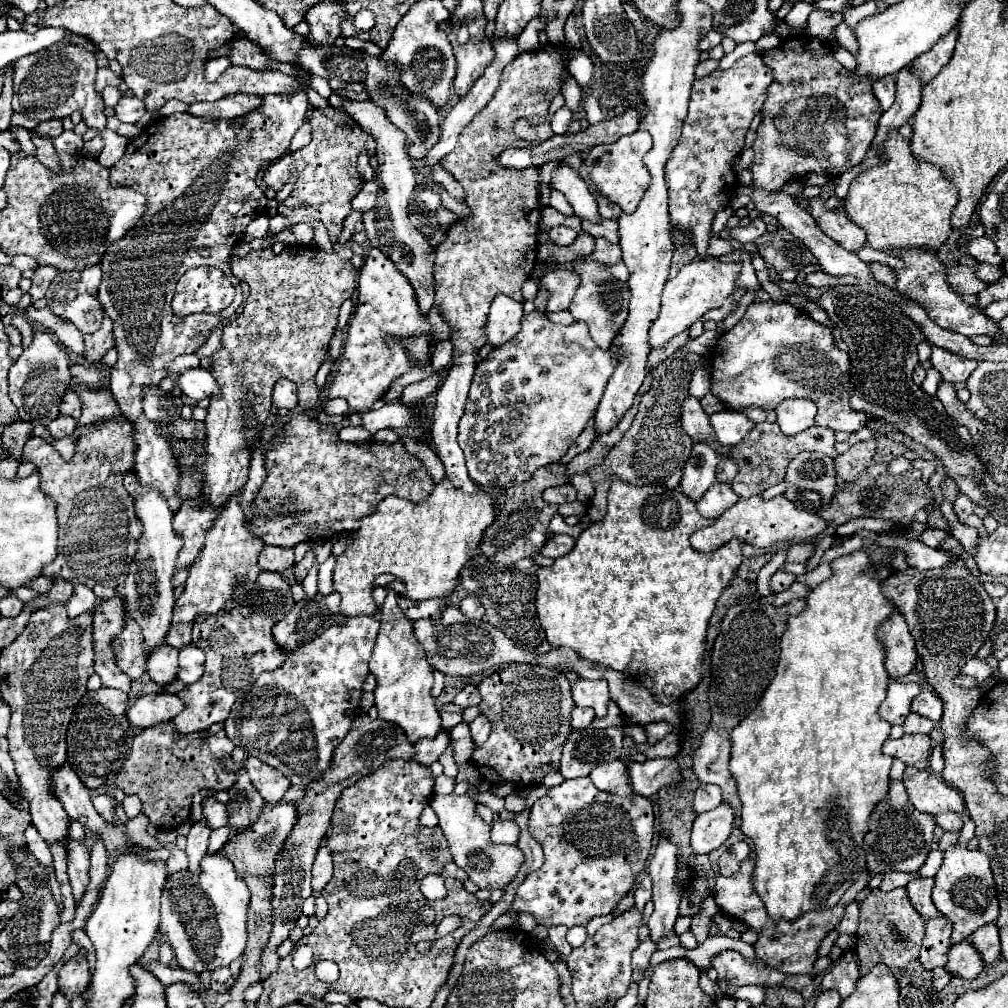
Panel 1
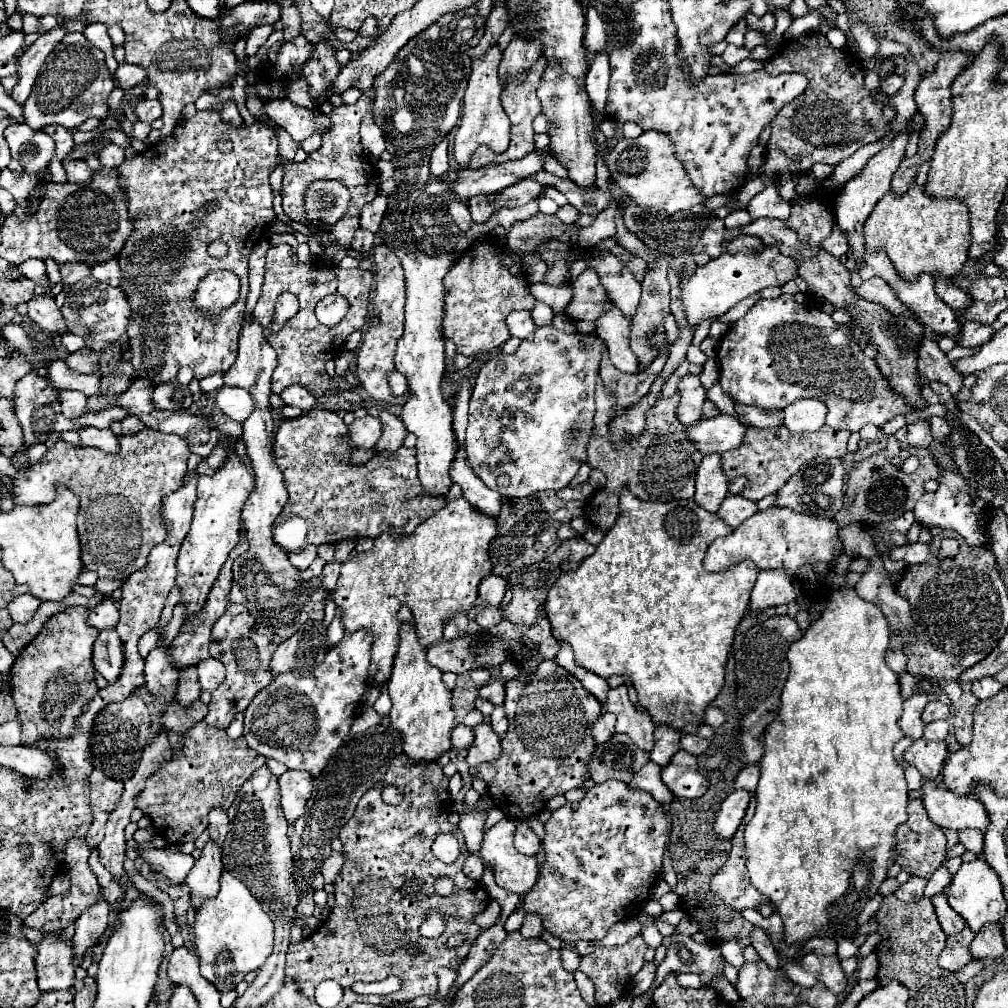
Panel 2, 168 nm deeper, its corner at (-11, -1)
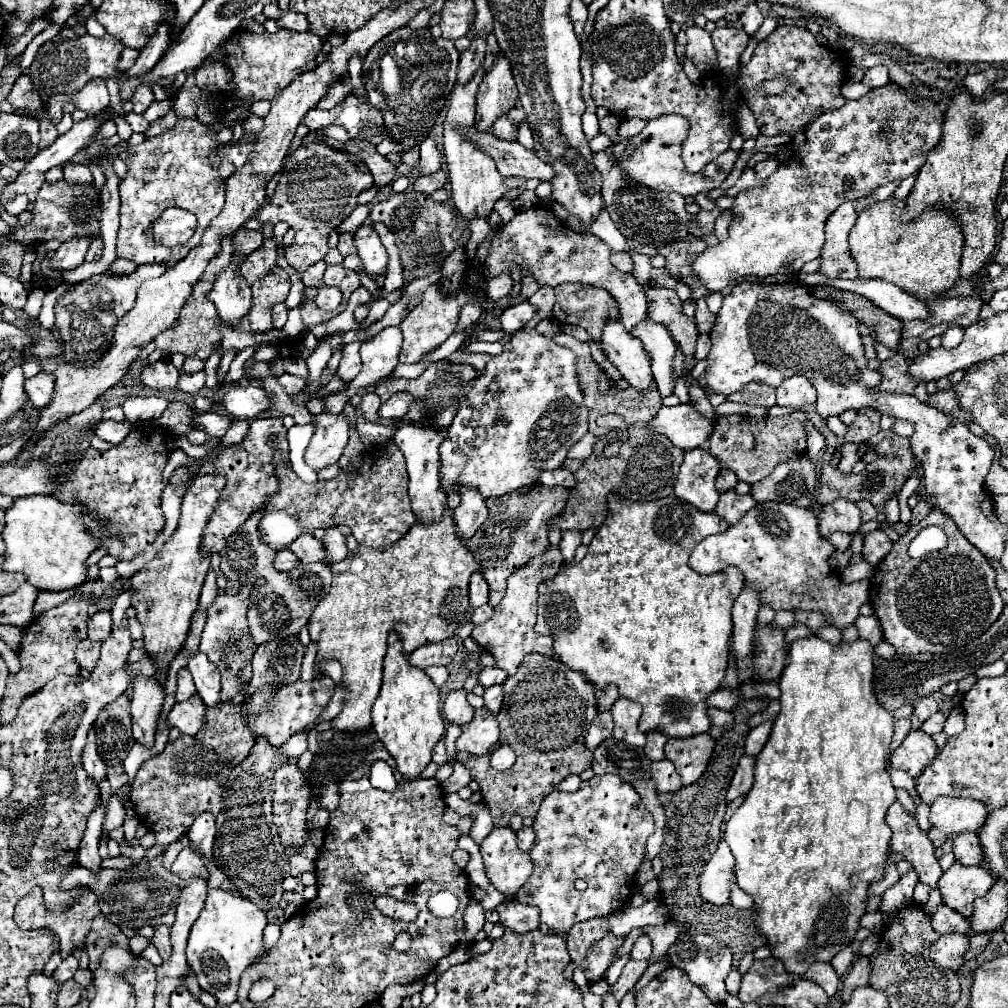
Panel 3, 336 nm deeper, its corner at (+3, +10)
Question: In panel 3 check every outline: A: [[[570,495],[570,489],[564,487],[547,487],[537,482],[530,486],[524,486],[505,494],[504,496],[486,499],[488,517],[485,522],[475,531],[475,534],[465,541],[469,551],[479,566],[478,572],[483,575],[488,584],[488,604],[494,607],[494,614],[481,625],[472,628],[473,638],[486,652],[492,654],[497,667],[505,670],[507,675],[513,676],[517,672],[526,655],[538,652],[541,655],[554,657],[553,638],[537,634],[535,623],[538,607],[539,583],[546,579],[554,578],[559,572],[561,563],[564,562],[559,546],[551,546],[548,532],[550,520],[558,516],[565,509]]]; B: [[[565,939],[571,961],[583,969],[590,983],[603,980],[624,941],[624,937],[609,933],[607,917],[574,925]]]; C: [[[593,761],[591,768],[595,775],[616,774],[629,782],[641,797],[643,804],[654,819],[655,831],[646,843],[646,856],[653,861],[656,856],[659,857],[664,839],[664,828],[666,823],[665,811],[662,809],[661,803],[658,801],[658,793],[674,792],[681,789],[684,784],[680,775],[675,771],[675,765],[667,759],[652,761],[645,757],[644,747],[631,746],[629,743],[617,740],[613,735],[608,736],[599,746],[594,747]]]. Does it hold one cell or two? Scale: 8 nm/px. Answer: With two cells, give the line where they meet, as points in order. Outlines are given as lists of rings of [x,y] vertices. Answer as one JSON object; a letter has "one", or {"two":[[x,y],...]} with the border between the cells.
{"A":{"two":[[549,544],[508,576],[505,591],[498,603],[493,606]]},"B":{"two":[[608,933],[598,938],[589,946],[585,952],[584,969]]},"C":{"two":[[652,761],[649,764],[648,772],[657,793]]}}

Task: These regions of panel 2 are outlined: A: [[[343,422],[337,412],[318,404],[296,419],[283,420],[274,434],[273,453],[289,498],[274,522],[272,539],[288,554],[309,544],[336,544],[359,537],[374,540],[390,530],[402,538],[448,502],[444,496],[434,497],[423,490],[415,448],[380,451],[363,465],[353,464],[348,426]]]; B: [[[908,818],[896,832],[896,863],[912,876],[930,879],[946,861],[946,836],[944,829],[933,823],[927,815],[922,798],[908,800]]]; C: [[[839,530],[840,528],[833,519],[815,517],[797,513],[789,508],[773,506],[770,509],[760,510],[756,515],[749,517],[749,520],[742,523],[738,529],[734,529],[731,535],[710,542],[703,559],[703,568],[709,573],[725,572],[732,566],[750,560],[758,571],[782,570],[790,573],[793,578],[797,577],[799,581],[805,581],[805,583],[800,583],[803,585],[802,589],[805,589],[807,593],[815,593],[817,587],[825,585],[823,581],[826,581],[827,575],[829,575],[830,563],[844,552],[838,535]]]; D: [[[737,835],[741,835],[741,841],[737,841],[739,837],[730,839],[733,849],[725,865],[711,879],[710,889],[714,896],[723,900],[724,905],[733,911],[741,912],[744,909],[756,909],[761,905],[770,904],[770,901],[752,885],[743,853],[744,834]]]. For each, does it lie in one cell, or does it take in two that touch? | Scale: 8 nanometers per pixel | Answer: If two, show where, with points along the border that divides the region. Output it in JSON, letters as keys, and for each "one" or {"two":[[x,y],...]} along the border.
{"A":"one","B":"one","C":"one","D":"one"}

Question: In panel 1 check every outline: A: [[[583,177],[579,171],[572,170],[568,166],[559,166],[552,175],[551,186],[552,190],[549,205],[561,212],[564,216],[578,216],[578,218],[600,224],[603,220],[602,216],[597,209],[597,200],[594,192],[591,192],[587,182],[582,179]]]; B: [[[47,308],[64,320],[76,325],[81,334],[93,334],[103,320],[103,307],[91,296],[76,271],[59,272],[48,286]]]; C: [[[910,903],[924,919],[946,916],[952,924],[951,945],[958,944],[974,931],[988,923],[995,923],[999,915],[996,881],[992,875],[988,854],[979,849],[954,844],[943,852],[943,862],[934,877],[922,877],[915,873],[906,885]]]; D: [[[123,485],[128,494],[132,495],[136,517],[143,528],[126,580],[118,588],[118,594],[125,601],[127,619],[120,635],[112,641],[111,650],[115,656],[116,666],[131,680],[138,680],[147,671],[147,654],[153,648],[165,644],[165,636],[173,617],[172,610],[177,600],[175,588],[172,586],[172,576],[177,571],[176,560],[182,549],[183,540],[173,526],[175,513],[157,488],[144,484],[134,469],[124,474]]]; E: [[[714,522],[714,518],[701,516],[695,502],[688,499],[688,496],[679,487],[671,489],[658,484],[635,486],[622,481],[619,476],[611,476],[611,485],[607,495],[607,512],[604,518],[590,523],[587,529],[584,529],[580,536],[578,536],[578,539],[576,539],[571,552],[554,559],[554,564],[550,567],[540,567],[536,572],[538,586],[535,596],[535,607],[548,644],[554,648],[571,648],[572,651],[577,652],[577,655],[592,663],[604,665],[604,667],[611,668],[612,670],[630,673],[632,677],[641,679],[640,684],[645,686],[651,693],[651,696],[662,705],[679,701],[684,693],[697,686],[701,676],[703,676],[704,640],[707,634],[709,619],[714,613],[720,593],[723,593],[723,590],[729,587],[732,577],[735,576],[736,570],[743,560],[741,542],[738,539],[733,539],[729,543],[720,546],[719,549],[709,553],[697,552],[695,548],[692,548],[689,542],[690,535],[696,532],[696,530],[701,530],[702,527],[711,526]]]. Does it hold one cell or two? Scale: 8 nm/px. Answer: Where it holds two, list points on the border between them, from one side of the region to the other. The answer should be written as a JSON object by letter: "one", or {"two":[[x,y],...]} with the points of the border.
{"A":{"two":[[554,190],[559,191],[564,196],[573,214]]},"B":"one","C":{"two":[[933,877],[934,883],[930,896],[936,909],[941,914]]},"D":{"two":[[127,617],[130,617],[139,627],[146,655]]},"E":"one"}

